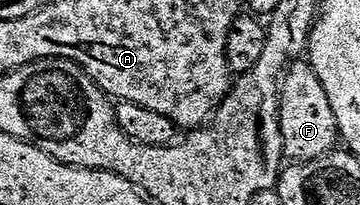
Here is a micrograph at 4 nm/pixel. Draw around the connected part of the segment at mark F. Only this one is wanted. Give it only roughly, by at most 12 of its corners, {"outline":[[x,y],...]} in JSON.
{"outline":[[307,60],[280,86],[284,156],[317,161],[341,144],[330,98]]}

